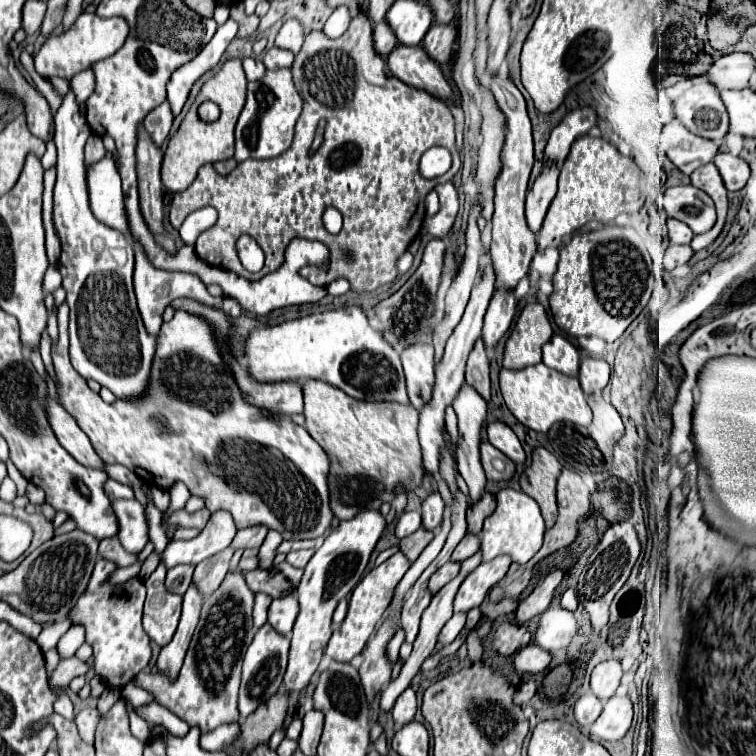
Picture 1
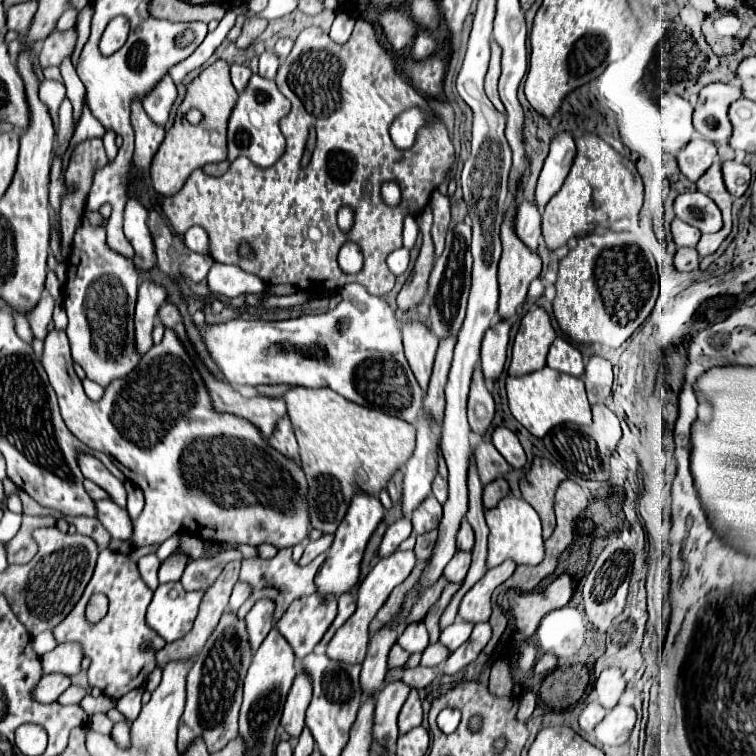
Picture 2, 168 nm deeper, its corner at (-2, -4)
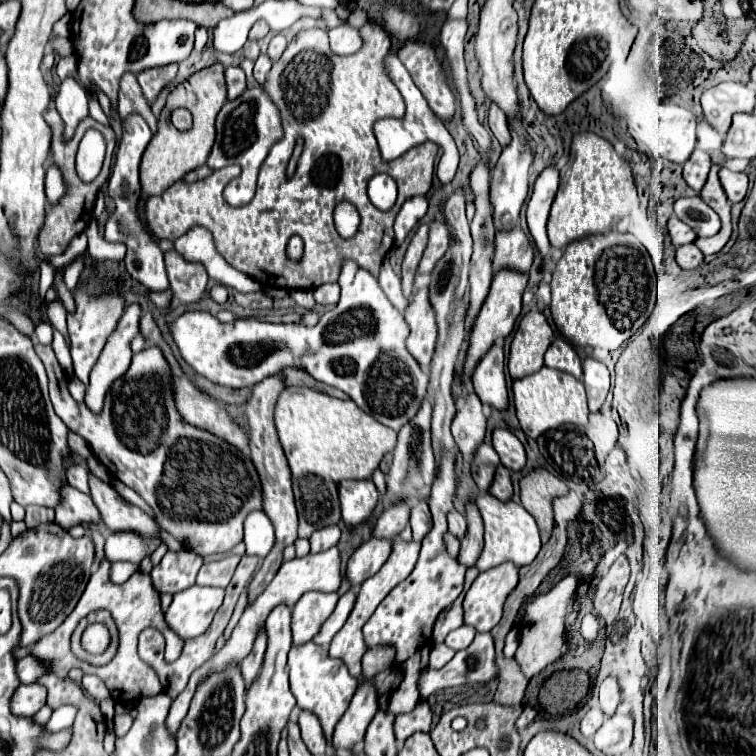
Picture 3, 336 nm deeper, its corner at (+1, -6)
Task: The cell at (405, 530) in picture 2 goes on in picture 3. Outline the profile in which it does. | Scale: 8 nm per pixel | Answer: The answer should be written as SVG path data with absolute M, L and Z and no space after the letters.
M369 539L363 543L347 563L347 579L353 587L359 587L365 579L375 575L381 565L389 559L393 549L393 539Z

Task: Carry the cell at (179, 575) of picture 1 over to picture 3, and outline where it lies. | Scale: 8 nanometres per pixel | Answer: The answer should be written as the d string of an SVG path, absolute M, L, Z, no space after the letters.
M225 555L221 559L205 561L197 573L197 585L209 585L209 587L227 587L231 581L231 575L241 561L239 555Z

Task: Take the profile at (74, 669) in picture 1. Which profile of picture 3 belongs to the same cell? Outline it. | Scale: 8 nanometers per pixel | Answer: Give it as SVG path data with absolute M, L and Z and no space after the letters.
M31 683L31 685L19 685L13 699L11 699L11 711L15 715L23 715L23 717L33 717L47 699L47 689L39 683Z

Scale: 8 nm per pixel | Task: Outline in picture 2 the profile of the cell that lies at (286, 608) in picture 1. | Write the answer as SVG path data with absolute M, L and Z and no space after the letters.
M312 593L310 597L294 601L294 605L290 605L282 619L276 623L280 633L292 645L298 663L316 647L316 643L334 621L338 603L336 599L336 595Z

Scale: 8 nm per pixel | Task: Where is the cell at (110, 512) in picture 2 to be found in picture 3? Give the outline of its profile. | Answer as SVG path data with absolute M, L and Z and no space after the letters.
M71 485L63 487L63 503L55 507L55 515L55 523L63 529L83 523L101 523L101 515L93 499L81 491L75 491Z

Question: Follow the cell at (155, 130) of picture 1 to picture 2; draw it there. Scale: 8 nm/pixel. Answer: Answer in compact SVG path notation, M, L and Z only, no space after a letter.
M170 75L162 77L162 81L158 81L158 85L144 97L144 109L148 113L148 117L158 123L158 125L166 125L168 121L168 113L170 107L176 99L176 85L172 81Z

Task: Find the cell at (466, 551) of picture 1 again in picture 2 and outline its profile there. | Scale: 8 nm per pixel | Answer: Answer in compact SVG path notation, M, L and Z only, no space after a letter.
M462 519L462 525L460 525L460 531L456 535L456 545L458 549L462 551L470 551L474 547L474 531L470 529L470 523L466 519Z

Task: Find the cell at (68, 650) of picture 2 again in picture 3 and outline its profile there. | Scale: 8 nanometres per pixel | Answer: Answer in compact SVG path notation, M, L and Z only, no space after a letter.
M27 655L17 661L17 675L19 675L21 683L35 683L43 675L47 675L47 667L43 665L41 659Z

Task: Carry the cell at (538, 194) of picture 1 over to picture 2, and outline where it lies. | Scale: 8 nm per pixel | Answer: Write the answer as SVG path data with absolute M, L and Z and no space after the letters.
M520 201L514 215L514 233L530 249L536 251L540 243L540 209L534 203Z

